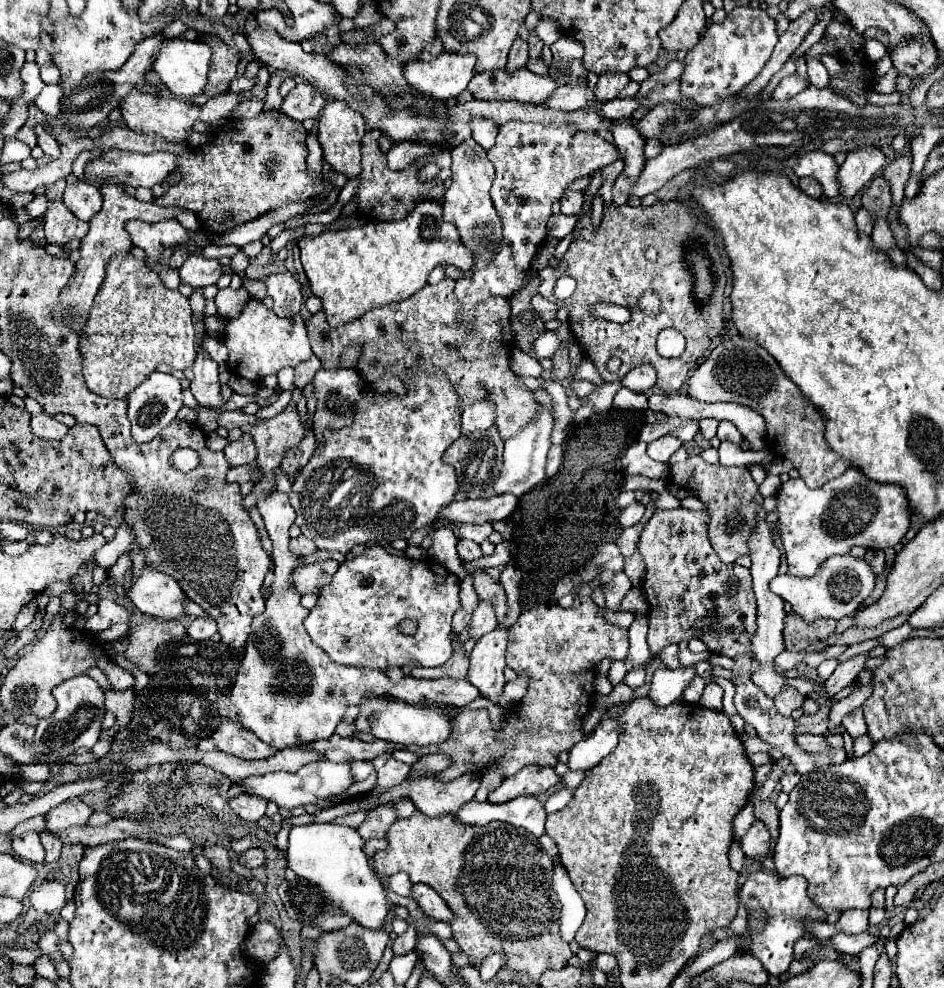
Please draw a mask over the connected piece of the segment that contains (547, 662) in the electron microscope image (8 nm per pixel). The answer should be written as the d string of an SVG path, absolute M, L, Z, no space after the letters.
M574 596L572 608L558 604L540 604L520 614L510 628L508 666L516 674L528 676L524 698L512 706L502 728L496 728L488 710L466 710L452 718L450 738L436 746L410 746L412 754L424 756L442 752L452 758L450 766L432 774L440 782L452 782L474 766L480 774L494 768L504 776L516 774L528 764L556 766L558 752L570 750L584 738L582 720L590 710L596 667L602 658L624 660L628 654L628 630L604 620L592 596Z

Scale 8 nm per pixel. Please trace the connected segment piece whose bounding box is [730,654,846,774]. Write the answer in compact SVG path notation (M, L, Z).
M738 654L734 656L734 668L730 670L734 674L734 688L736 688L736 694L734 694L734 704L738 708L738 714L758 732L758 738L762 738L766 744L770 744L772 748L778 748L786 758L790 758L790 762L796 766L796 770L800 774L806 774L810 770L816 770L820 766L828 766L828 764L840 764L846 760L846 752L844 750L838 750L838 748L828 748L826 752L818 752L818 754L812 754L812 752L804 752L798 744L796 744L796 722L792 716L782 716L778 714L774 702L770 702L770 698L766 698L766 694L762 694L762 690L758 690L752 680L750 680L750 666L752 666L752 656L750 654Z

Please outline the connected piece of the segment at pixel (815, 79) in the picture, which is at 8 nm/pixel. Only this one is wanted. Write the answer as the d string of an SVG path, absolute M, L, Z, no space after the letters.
M810 58L810 60L806 60L806 64L808 64L810 84L816 88L826 88L830 84L830 76L828 76L828 70L824 68L824 64L818 58Z

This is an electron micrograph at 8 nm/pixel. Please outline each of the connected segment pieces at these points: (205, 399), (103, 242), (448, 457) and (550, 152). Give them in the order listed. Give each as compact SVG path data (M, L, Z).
M198 342L198 356L192 366L194 378L190 382L190 390L200 406L220 408L222 396L220 396L220 382L218 382L218 366L210 358L210 354L202 348L202 342Z
M106 182L100 192L104 198L102 210L98 214L94 214L94 218L90 218L90 232L80 242L80 260L76 262L76 274L70 280L70 286L66 286L66 290L62 290L60 302L54 308L54 314L62 314L62 310L66 310L66 306L74 306L74 318L70 320L70 326L74 326L74 330L78 334L82 334L82 326L86 324L86 314L90 310L90 302L94 300L94 294L98 292L98 286L104 280L106 264L110 262L110 258L116 252L128 252L132 248L130 236L126 234L124 224L134 218L146 220L146 222L160 222L160 220L176 218L180 212L184 212L184 208L180 208L180 206L158 206L156 202L140 202L134 196L128 196L122 186L112 184L112 182Z
M488 428L488 430L478 430L474 434L462 434L442 456L446 464L452 464L458 474L460 482L460 492L464 492L468 498L478 498L486 490L490 490L502 470L502 450L504 450L504 440L500 438L498 430Z
M506 122L500 126L498 138L496 138L496 146L492 150L488 150L488 160L494 164L496 168L496 180L492 184L492 202L494 208L498 210L500 218L502 218L502 232L504 232L504 240L498 248L498 252L494 254L492 262L474 272L468 278L456 280L456 288L454 288L454 296L460 302L464 302L464 306L478 306L480 302L484 302L490 296L514 296L514 292L522 290L526 284L526 272L530 268L530 262L534 260L534 256L538 254L538 248L542 246L542 242L546 240L548 232L546 232L546 220L552 212L554 202L566 192L566 188L582 176L592 176L596 170L612 164L618 158L616 148L602 140L598 134L588 134L588 132L578 132L574 126L566 124L566 126L536 126L536 124L528 124L528 122Z

